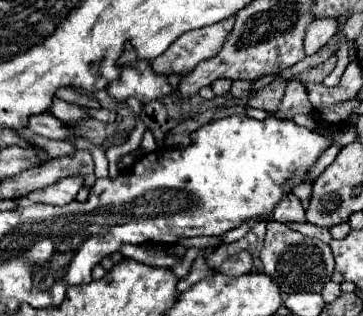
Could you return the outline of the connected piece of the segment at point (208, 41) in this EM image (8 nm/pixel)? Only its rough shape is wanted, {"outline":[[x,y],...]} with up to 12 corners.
{"outline":[[233,19],[189,31],[151,61],[153,71],[189,73],[217,55]]}

